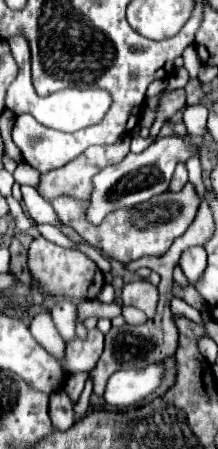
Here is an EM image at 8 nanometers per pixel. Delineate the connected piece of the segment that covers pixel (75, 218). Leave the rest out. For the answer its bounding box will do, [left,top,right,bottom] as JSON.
[52,182,200,264]

